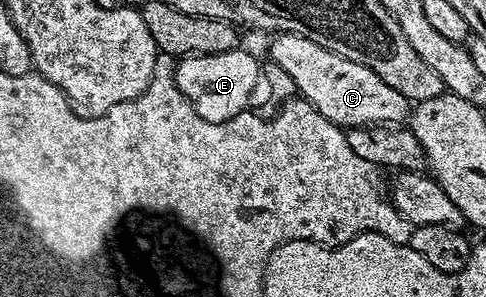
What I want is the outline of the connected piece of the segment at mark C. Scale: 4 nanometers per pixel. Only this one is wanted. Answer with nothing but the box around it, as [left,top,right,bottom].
[270,33,409,130]

